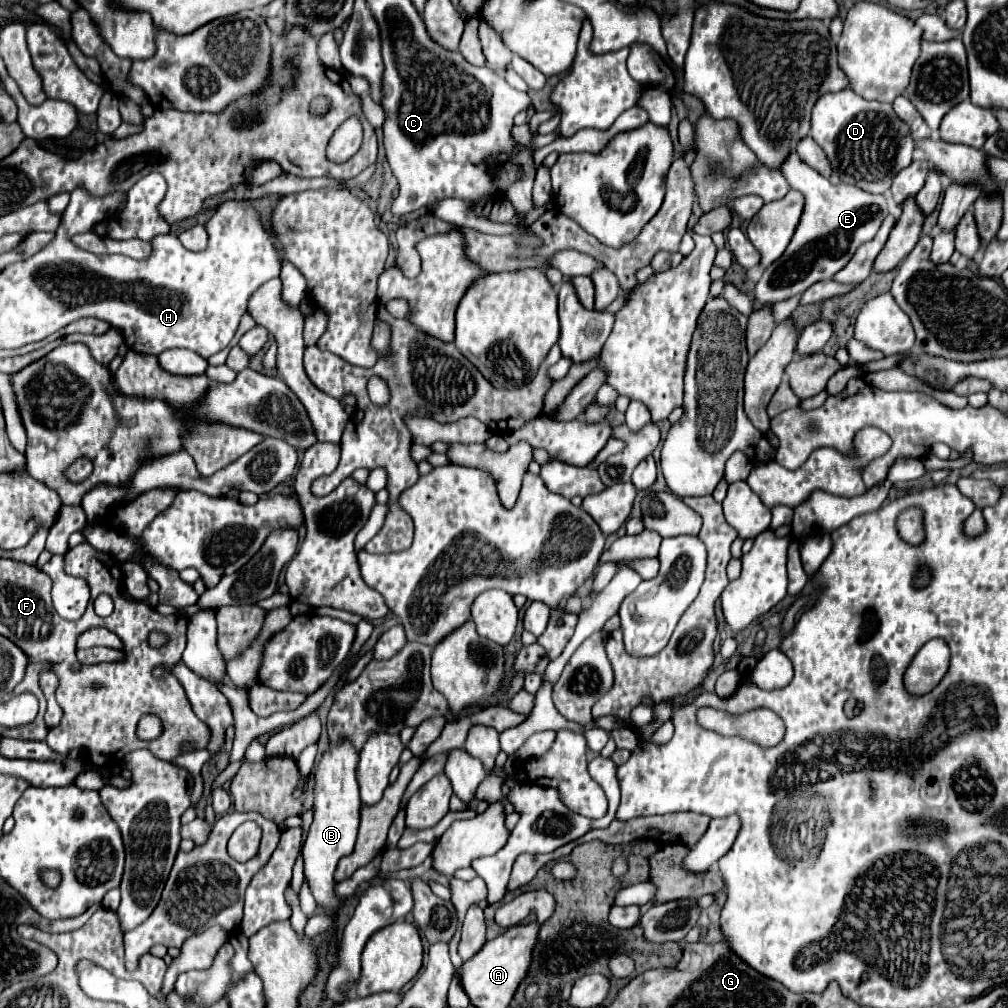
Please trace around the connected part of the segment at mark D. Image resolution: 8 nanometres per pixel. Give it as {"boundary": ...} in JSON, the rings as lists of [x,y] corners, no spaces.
{"boundary":[[[851,89],[827,93],[817,99],[811,115],[811,137],[827,153],[833,171],[843,183],[855,185],[869,193],[883,193],[891,187],[893,177],[907,167],[913,157],[913,137],[887,103],[865,101]]]}

